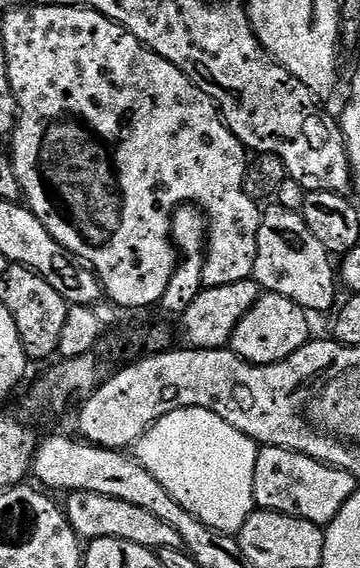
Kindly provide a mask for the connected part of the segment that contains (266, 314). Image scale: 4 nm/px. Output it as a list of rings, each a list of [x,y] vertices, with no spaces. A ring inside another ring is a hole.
[[[259,294],[256,305],[252,305],[252,309],[244,313],[240,325],[236,325],[228,344],[229,350],[249,363],[279,363],[299,351],[305,343],[311,342],[310,319],[308,312],[288,297]]]

